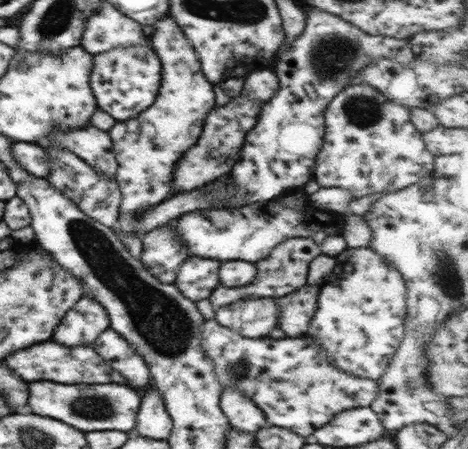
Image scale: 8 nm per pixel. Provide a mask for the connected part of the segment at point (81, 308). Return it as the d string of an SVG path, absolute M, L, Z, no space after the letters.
M81 297L61 319L53 332L53 340L63 346L91 344L99 334L110 328L110 318L94 298Z

